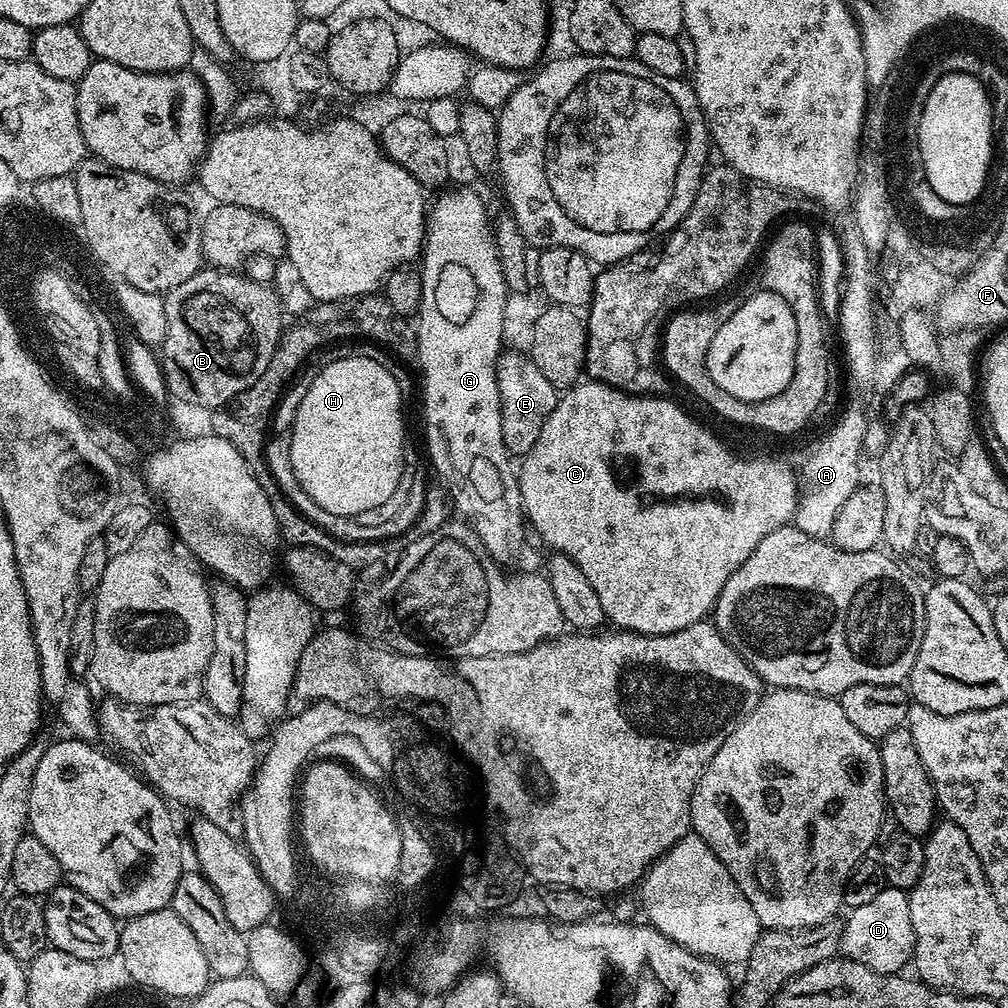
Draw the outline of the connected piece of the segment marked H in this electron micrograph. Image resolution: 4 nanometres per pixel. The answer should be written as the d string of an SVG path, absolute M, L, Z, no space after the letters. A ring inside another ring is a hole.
M344 356L341 360L332 360L316 377L308 380L306 398L302 398L300 412L292 423L290 462L294 466L294 474L302 490L306 490L306 494L310 494L310 498L314 498L314 502L318 502L322 510L330 510L330 514L360 518L368 514L364 512L372 512L375 508L382 507L395 494L396 487L400 484L400 475L404 472L404 400L400 396L403 396L402 390L394 378L391 367L387 363L379 364L378 361L371 360L368 356Z

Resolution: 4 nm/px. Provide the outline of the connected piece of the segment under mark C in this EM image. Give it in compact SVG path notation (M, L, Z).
M584 383L573 384L557 399L550 418L546 418L546 426L542 426L542 434L538 434L538 442L534 442L534 446L530 446L528 453L519 461L518 479L527 523L536 527L537 534L552 550L569 556L578 570L586 574L590 586L598 590L598 602L602 602L605 617L611 623L613 620L617 629L647 636L665 636L697 624L715 609L722 586L726 586L730 574L734 574L734 570L738 570L738 566L742 566L742 562L750 558L754 546L758 546L758 542L766 538L766 534L785 527L795 517L797 473L768 456L752 456L749 460L744 456L735 456L718 437L711 436L694 417L687 416L669 398L643 394L627 396L627 391L611 388L609 384Z

